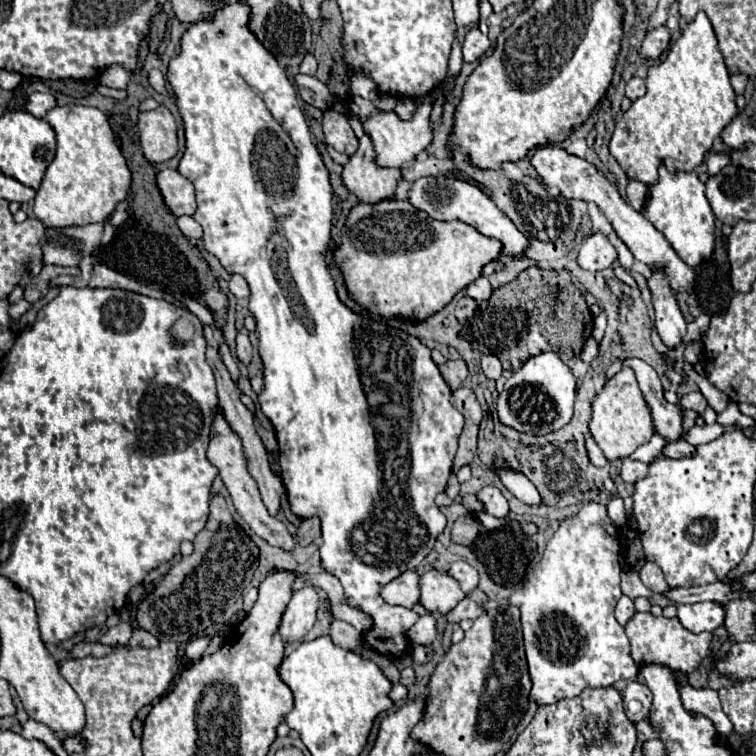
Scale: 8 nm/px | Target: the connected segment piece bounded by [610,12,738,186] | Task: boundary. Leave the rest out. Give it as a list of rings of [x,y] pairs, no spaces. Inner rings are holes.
[[[704,12],[688,22],[670,48],[666,60],[648,68],[648,92],[634,100],[616,122],[610,140],[610,154],[626,170],[628,178],[654,184],[660,160],[670,172],[694,170],[714,146],[714,138],[736,116],[736,92],[730,84],[730,72],[718,48],[714,28]]]

